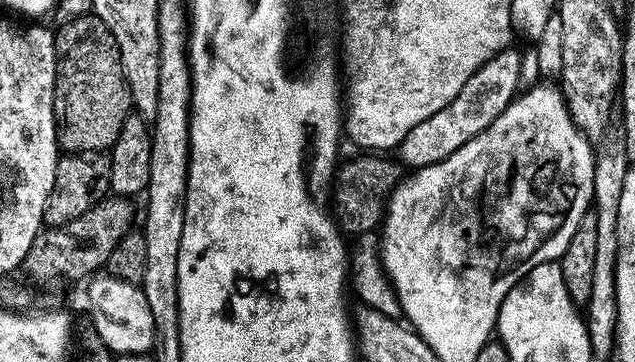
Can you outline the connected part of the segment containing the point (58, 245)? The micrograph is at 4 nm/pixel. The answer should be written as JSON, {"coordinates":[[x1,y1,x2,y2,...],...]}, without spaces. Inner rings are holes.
{"coordinates":[[109,196,87,212,83,212,83,216,79,216,67,224,42,229,41,233,35,236,25,257,23,271,25,270,26,276,37,286,61,286,64,282,77,282,80,278,88,279,94,272,100,271,108,263,111,248,115,248,115,244,125,234,130,233,132,226,129,225,133,222,133,206,129,202,132,201,125,196]]}

